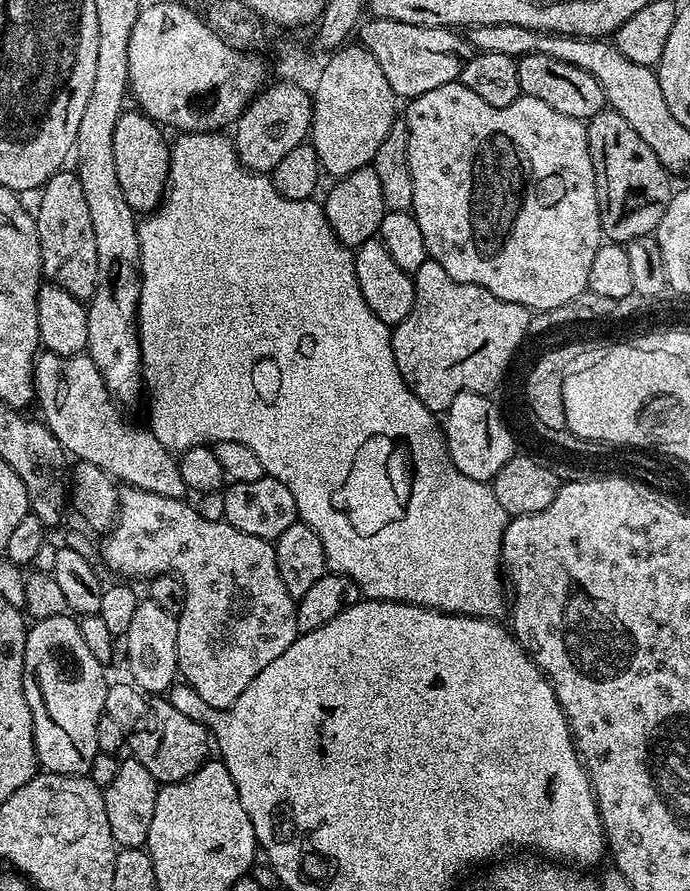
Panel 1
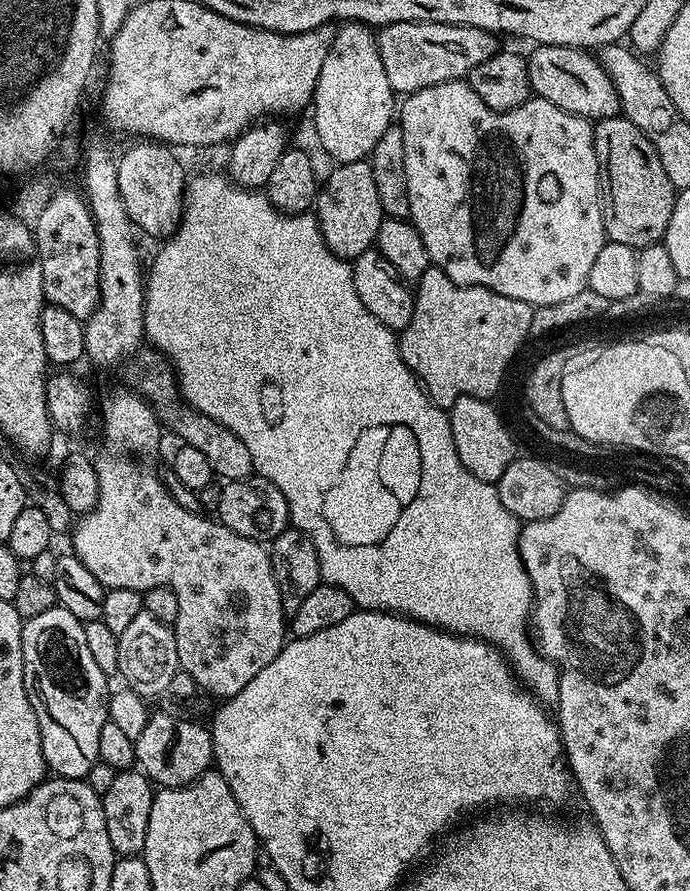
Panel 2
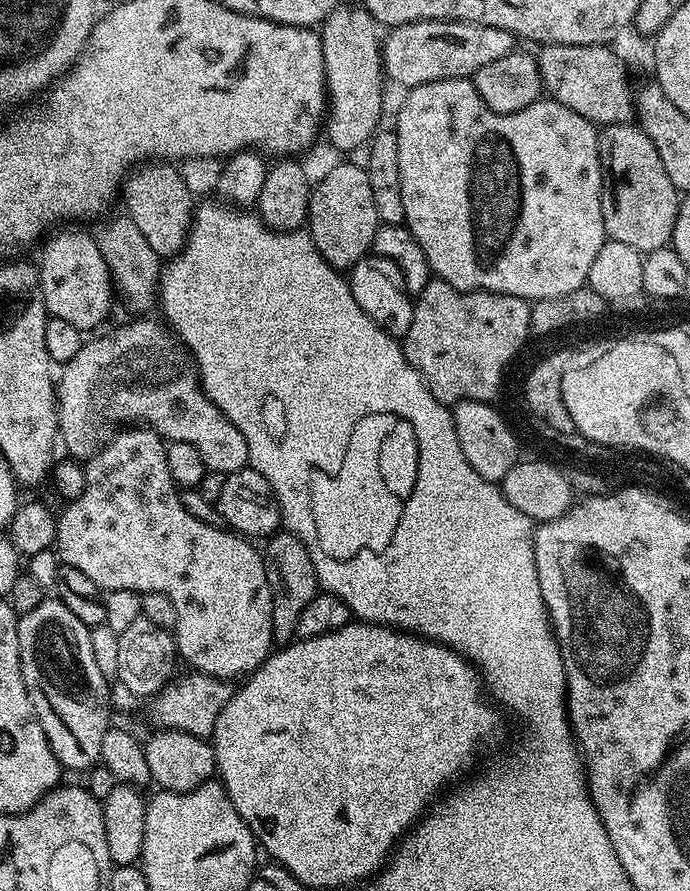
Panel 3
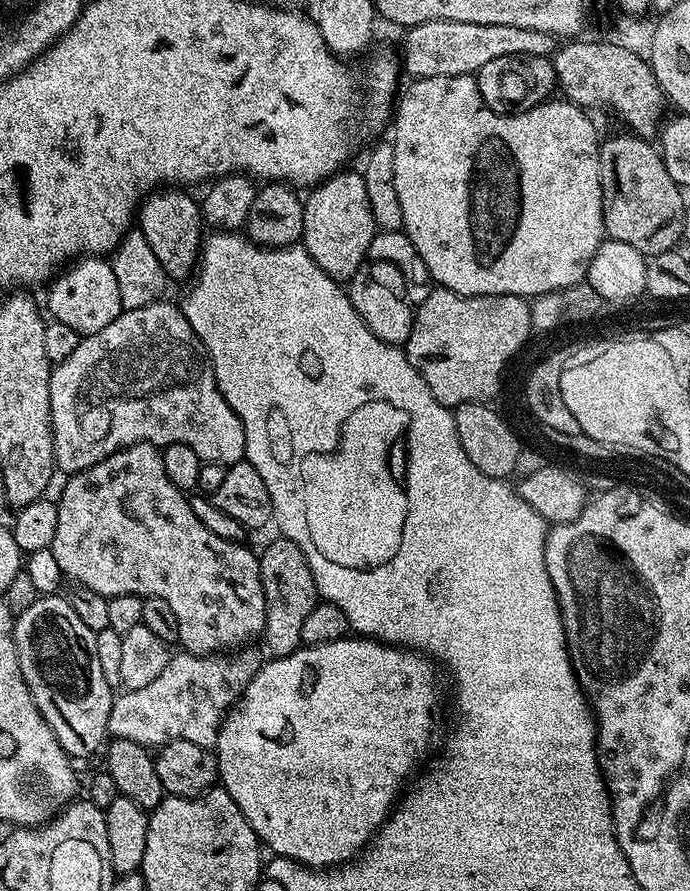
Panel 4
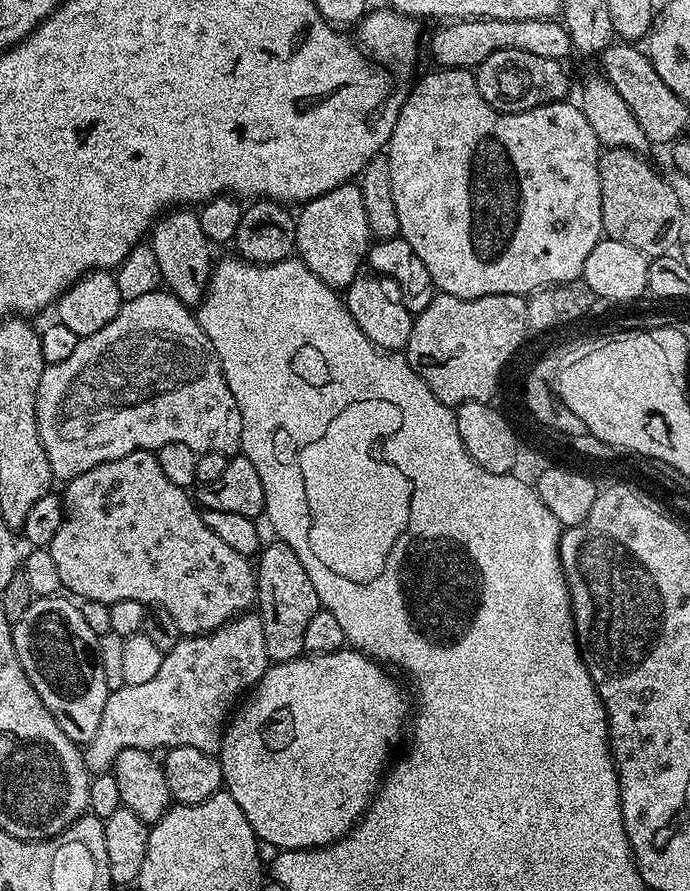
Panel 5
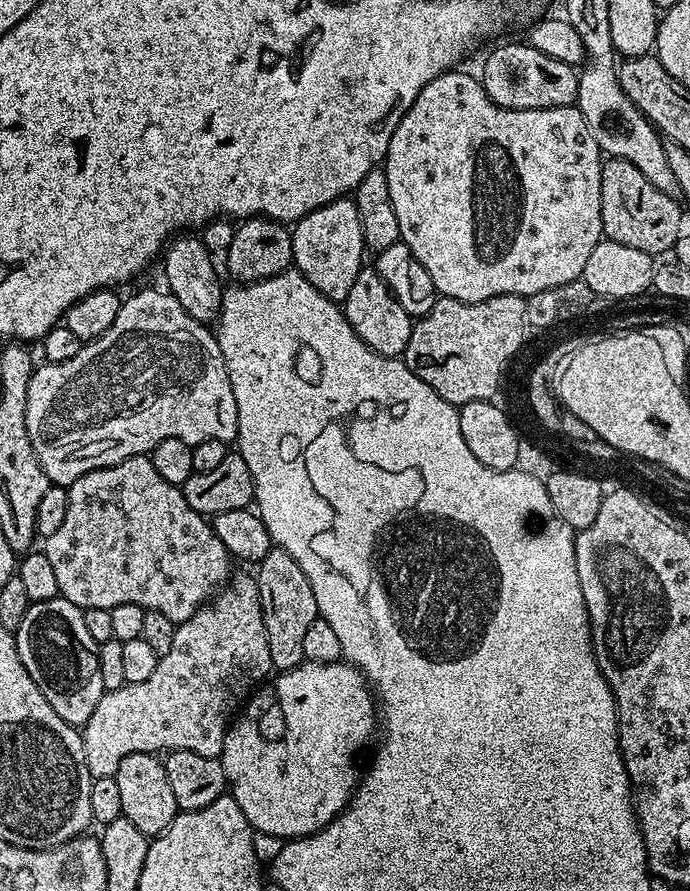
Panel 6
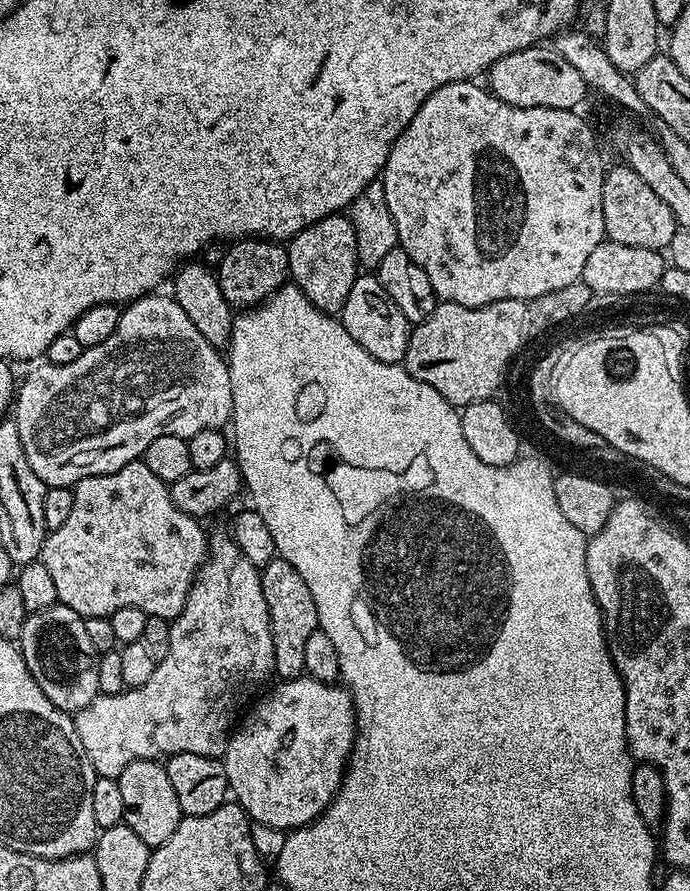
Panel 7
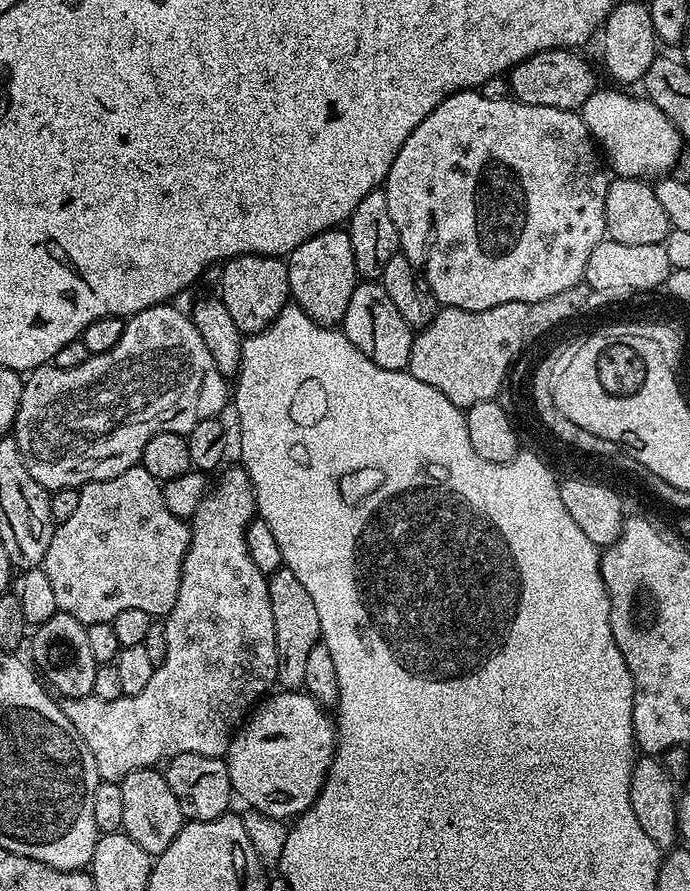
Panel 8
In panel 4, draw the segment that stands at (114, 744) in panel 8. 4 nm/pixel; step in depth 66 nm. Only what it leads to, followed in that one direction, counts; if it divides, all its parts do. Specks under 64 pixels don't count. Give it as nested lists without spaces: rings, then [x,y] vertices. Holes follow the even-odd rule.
[[[252,646],[241,647],[231,654],[210,656],[195,656],[193,652],[183,650],[177,653],[169,659],[166,670],[150,682],[150,686],[142,686],[142,690],[121,691],[113,699],[108,723],[109,737],[145,746],[189,740],[194,742],[194,746],[215,749],[220,723],[260,669],[262,657]]]

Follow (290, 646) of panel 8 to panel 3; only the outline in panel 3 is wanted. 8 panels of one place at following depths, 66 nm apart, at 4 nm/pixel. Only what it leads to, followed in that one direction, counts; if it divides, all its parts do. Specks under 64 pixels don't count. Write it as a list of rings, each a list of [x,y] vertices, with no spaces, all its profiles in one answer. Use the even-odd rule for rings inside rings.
[[[277,531],[267,537],[265,544],[268,545],[263,545],[262,555],[266,566],[266,578],[270,582],[272,601],[274,602],[274,634],[272,638],[276,642],[288,642],[296,636],[298,617],[302,615],[302,610],[306,610],[306,606],[318,591],[314,562],[310,562],[310,550],[306,550],[304,543],[293,532]]]

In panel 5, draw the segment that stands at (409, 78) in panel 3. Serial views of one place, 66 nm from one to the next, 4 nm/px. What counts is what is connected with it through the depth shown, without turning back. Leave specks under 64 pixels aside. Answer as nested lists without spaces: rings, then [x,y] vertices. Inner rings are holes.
[[[490,19],[490,20],[470,20],[455,21],[443,25],[436,31],[430,42],[430,50],[436,60],[436,64],[447,68],[475,68],[481,64],[492,53],[500,49],[526,50],[527,53],[535,54],[540,58],[550,58],[551,60],[565,61],[566,56],[573,53],[572,39],[568,29],[557,19]]]

